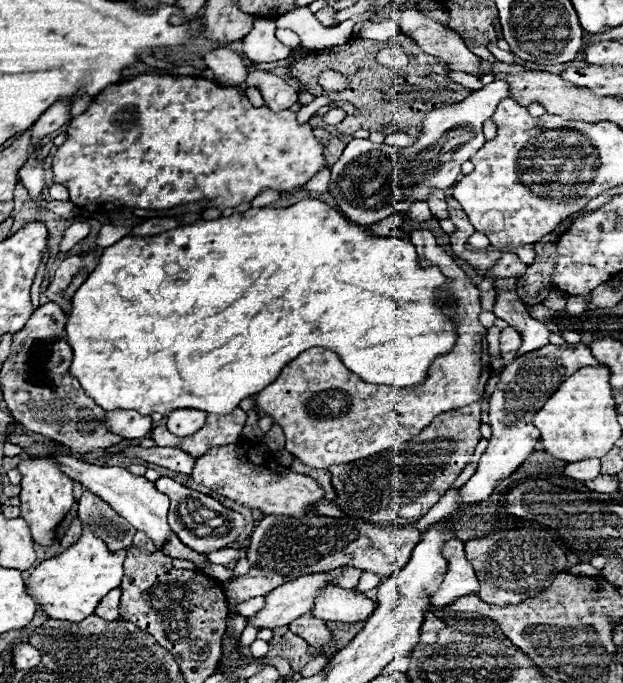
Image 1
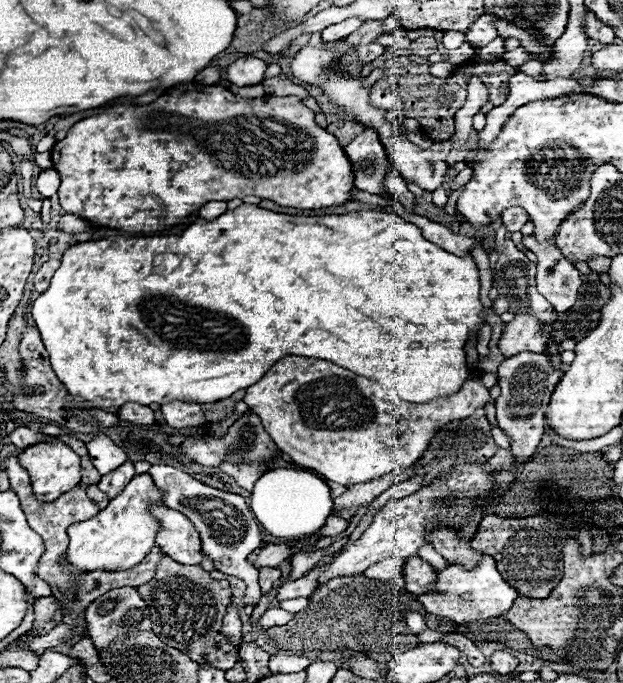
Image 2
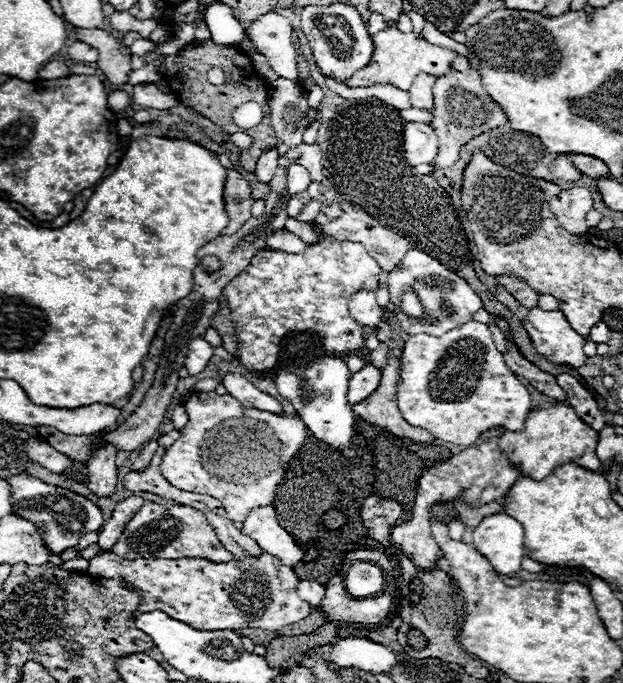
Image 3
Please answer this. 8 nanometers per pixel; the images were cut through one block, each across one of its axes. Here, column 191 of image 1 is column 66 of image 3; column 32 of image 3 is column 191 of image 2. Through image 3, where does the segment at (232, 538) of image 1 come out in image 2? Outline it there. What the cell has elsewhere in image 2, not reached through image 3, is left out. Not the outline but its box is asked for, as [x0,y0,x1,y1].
[148,464,262,606]

